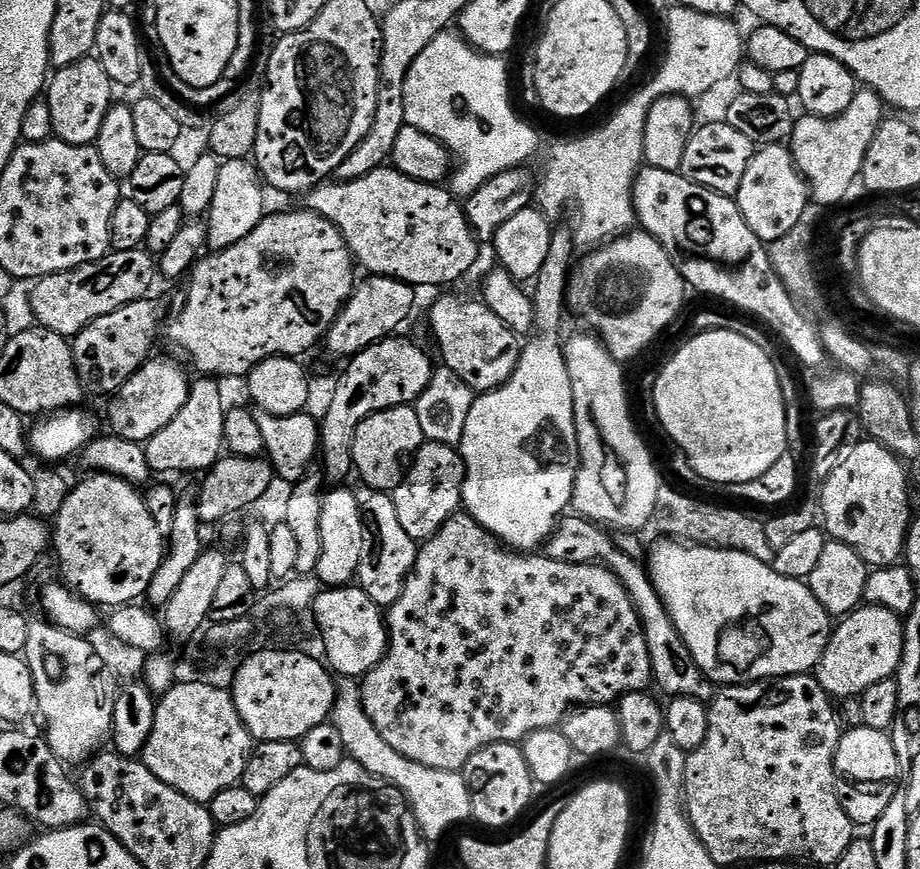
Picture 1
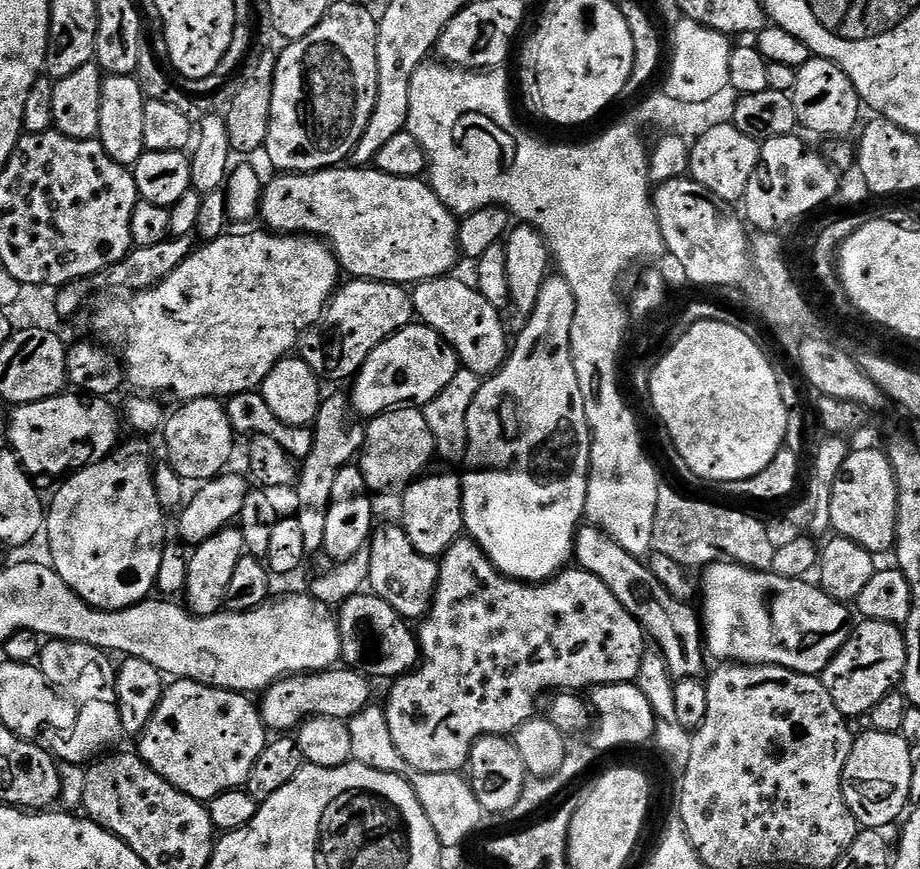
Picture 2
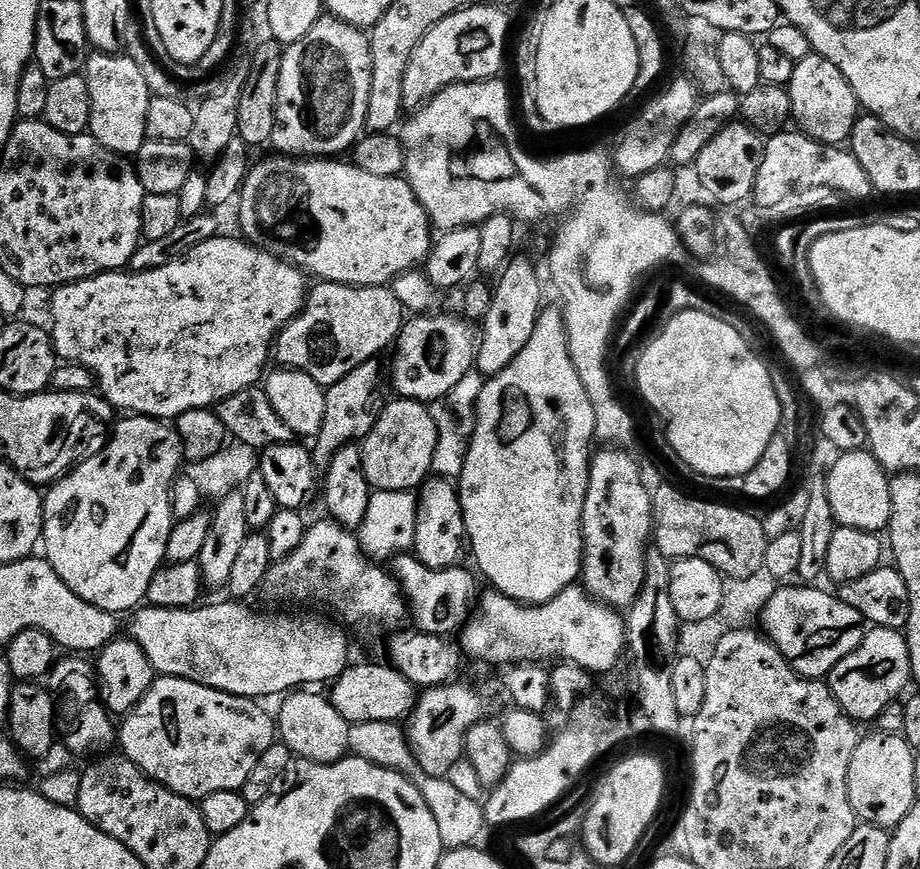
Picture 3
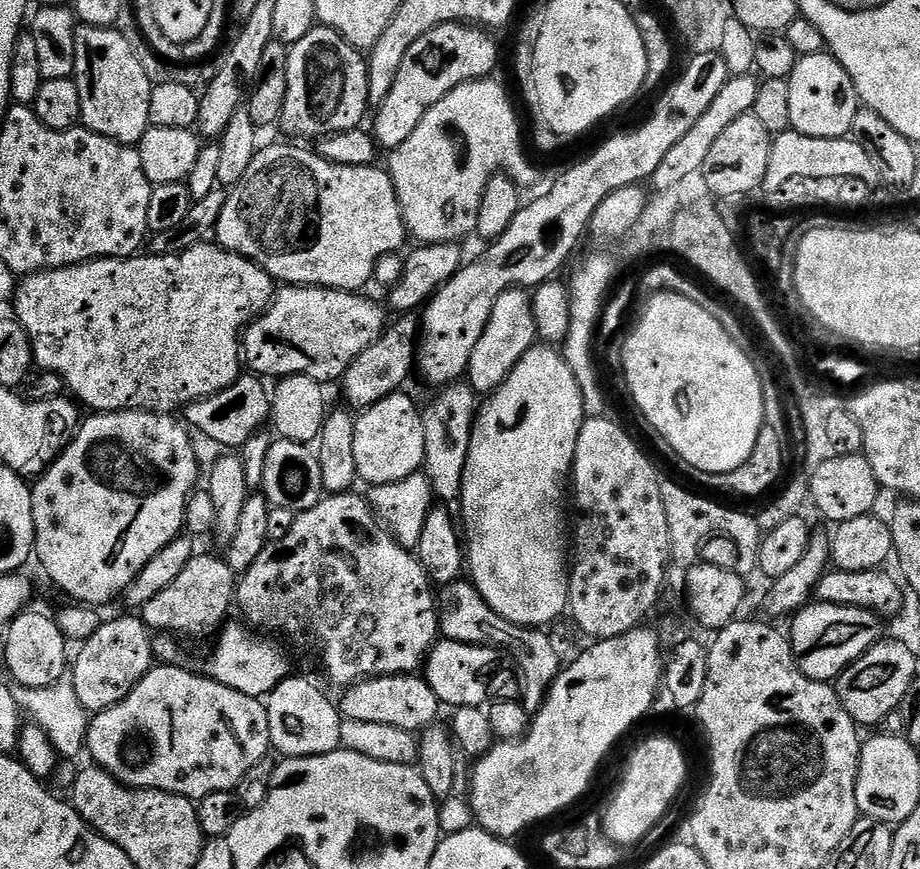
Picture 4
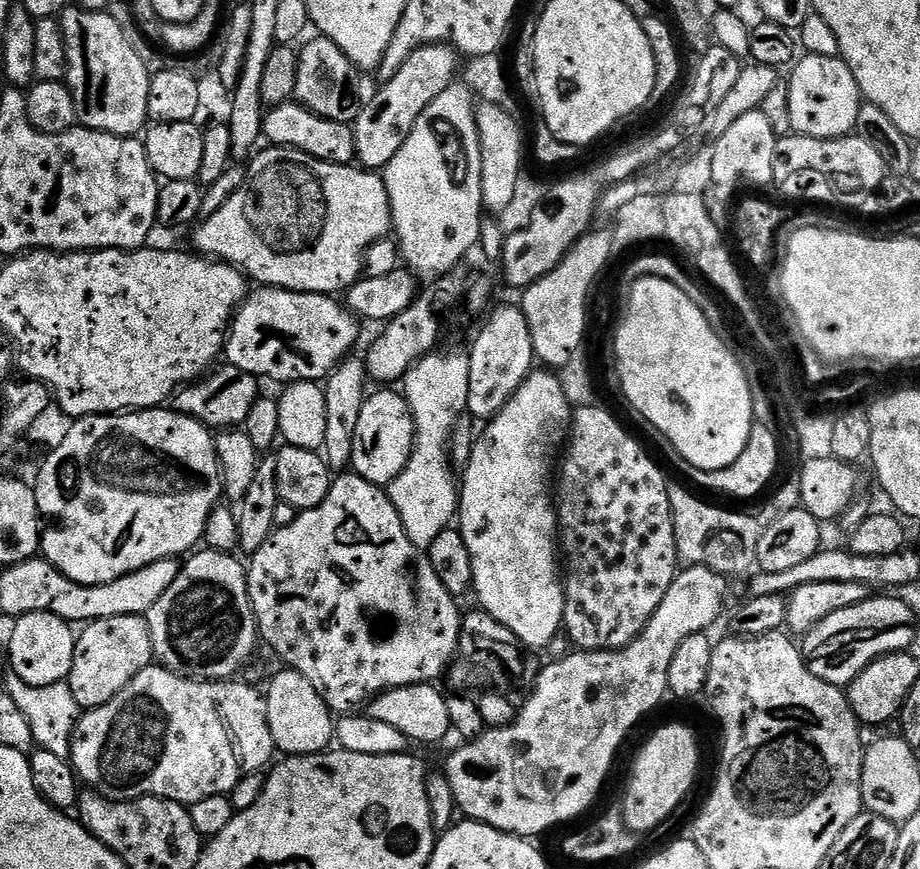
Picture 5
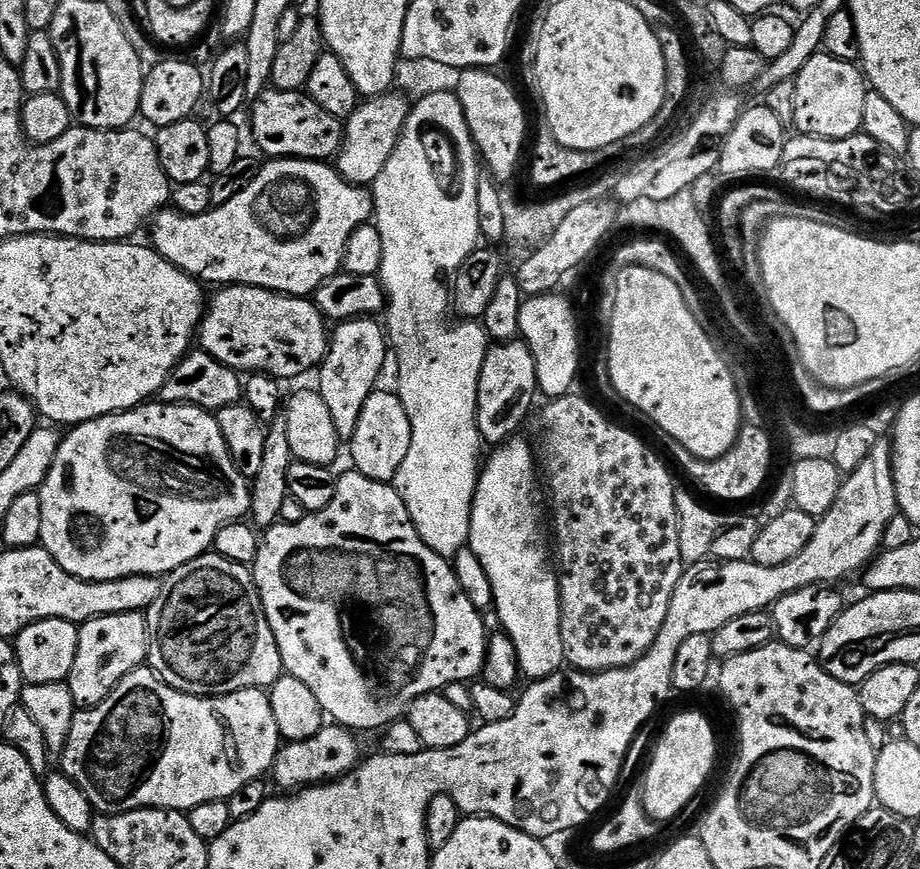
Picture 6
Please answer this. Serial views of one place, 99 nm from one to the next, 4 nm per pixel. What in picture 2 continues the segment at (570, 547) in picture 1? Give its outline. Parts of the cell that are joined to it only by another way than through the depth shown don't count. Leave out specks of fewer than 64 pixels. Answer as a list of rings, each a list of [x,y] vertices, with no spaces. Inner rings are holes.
[[[581,526],[576,530],[574,560],[579,567],[602,578],[602,582],[610,586],[618,602],[622,602],[622,606],[630,610],[632,617],[644,628],[647,639],[656,643],[653,644],[655,651],[665,660],[673,681],[686,678],[699,680],[705,675],[706,641],[702,635],[702,622],[697,609],[695,612],[691,603],[674,598],[674,594],[670,594],[670,590],[666,590],[666,586],[662,586],[662,582],[654,578],[643,559],[628,554],[602,529]]]

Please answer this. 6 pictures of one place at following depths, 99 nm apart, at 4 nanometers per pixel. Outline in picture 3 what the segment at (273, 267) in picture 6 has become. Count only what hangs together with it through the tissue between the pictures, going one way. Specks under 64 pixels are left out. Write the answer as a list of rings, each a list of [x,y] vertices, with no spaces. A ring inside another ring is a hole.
[[[277,155],[276,160],[264,160],[261,164],[253,163],[248,169],[248,175],[244,180],[244,185],[239,191],[238,203],[240,202],[240,228],[243,239],[249,244],[259,245],[264,251],[287,260],[289,264],[296,265],[303,270],[309,277],[315,278],[320,282],[330,284],[349,284],[355,288],[382,288],[391,285],[404,272],[412,269],[419,269],[428,259],[432,252],[434,243],[434,225],[428,219],[426,210],[422,202],[414,194],[414,190],[409,186],[407,179],[400,176],[390,178],[378,178],[374,174],[366,174],[366,170],[357,168],[351,162],[339,164],[341,161],[336,158],[296,158]]]

